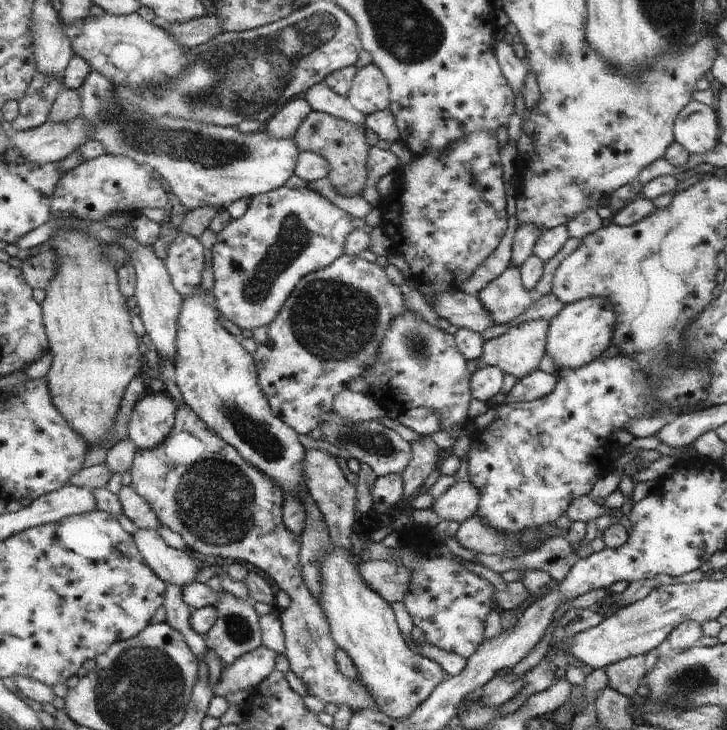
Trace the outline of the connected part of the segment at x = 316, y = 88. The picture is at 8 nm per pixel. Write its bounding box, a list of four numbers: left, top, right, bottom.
[303,81,366,125]

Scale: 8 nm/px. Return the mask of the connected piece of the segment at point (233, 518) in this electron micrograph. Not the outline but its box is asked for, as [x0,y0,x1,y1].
[130,403,377,712]

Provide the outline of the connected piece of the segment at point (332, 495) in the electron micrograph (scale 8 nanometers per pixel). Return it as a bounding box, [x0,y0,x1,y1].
[302,449,358,550]

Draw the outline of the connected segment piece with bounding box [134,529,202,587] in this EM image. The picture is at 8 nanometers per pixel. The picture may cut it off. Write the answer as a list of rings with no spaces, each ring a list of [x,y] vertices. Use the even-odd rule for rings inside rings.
[[[138,529],[134,539],[149,566],[165,582],[182,587],[195,582],[202,564],[191,558],[186,549],[172,548],[156,530]]]

